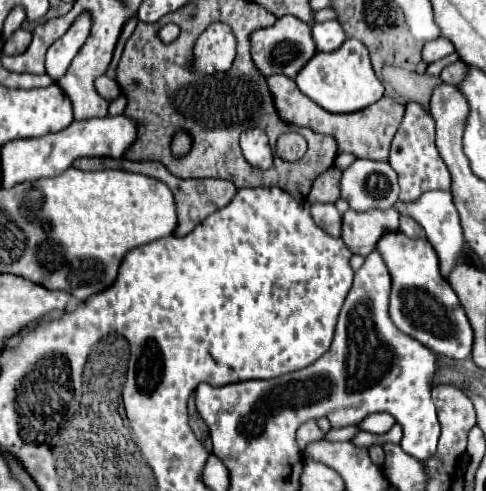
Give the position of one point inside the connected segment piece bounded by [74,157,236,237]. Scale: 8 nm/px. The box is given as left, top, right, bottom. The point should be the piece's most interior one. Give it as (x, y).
(195, 199)

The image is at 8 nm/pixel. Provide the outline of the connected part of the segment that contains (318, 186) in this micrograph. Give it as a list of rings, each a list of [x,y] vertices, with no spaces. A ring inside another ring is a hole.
[[[328,169],[318,179],[314,179],[312,189],[308,193],[308,203],[332,203],[340,197],[338,189],[340,181],[340,169]]]

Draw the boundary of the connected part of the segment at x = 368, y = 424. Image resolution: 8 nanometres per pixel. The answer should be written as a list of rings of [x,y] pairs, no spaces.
[[[374,413],[368,415],[366,419],[362,419],[362,425],[358,425],[362,431],[374,433],[374,435],[384,435],[390,431],[390,427],[394,425],[394,417],[386,415],[386,413]]]

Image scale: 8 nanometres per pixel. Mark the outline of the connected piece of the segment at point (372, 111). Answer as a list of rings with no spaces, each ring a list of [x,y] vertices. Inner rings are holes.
[[[272,75],[268,79],[268,87],[270,87],[270,93],[274,95],[274,107],[276,107],[278,115],[282,115],[282,121],[286,121],[290,125],[310,127],[312,131],[318,131],[324,135],[332,135],[338,143],[338,153],[352,153],[352,155],[362,157],[362,159],[366,157],[366,159],[374,159],[374,161],[388,161],[392,137],[394,137],[396,129],[400,127],[402,115],[406,111],[402,103],[396,103],[394,99],[382,97],[374,105],[360,109],[356,113],[334,115],[334,113],[328,113],[322,107],[318,107],[306,95],[302,95],[290,77]]]

